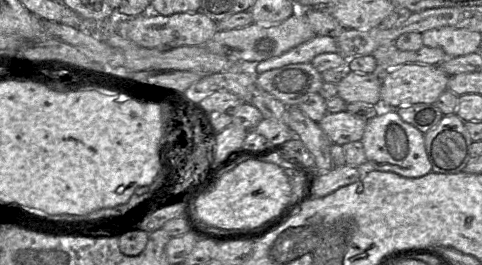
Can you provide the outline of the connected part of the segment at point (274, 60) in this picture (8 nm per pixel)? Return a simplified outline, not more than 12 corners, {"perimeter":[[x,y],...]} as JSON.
{"perimeter":[[314,36],[277,57],[253,65],[258,75],[321,53],[338,52],[336,40]]}

